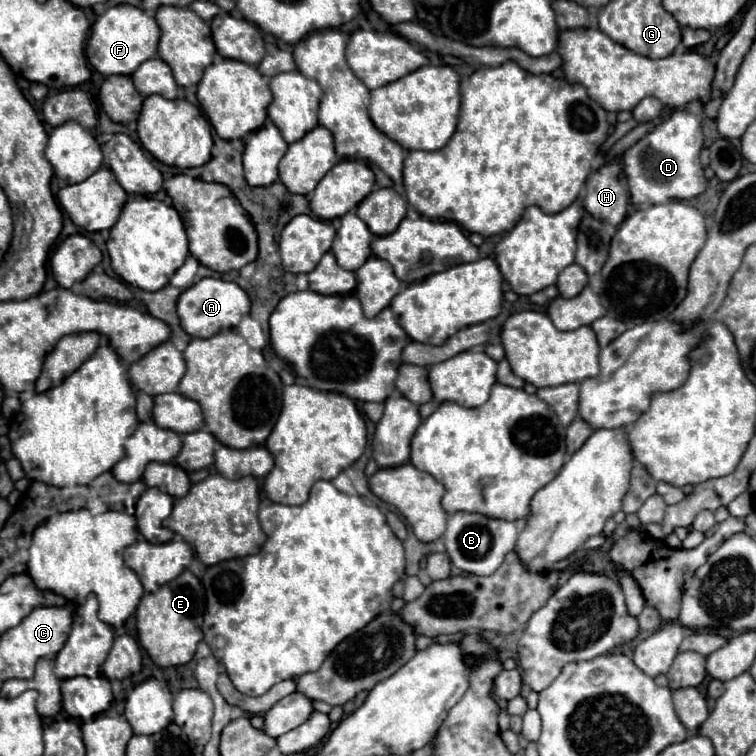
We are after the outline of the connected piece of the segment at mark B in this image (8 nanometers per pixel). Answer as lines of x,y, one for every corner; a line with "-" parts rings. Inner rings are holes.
454,513
448,517
448,527
444,533
446,553
458,569
472,575
492,575
504,561
504,557
514,551
518,541
516,525
502,519
490,519
478,513

